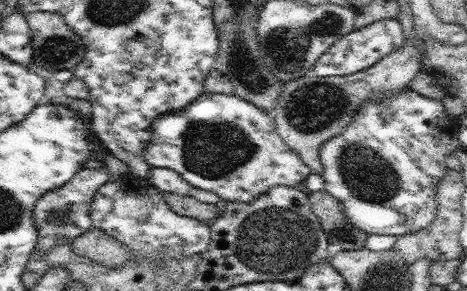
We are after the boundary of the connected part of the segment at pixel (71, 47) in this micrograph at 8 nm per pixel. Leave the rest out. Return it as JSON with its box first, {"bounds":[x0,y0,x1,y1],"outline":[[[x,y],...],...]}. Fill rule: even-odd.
{"bounds":[26,10,85,73],"outline":[[[42,10],[31,12],[26,16],[32,31],[32,65],[36,68],[45,68],[48,72],[57,73],[60,70],[74,72],[76,66],[84,58],[85,46],[80,36],[76,34],[56,12]]]}

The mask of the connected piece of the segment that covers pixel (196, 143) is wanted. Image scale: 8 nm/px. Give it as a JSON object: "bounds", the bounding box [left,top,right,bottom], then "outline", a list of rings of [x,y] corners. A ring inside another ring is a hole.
{"bounds":[143,92,311,203],"outline":[[[205,92],[202,96],[199,96],[196,100],[188,104],[188,106],[159,116],[159,118],[152,123],[151,142],[149,142],[148,146],[144,149],[143,155],[148,161],[148,164],[151,164],[153,167],[172,169],[180,176],[183,176],[184,180],[187,180],[192,186],[213,192],[217,194],[220,199],[224,199],[228,202],[249,203],[257,196],[263,195],[263,192],[266,192],[269,188],[280,185],[293,187],[296,186],[296,184],[300,184],[302,180],[306,179],[307,176],[311,174],[311,168],[300,158],[300,155],[296,154],[292,150],[292,147],[289,147],[288,144],[279,137],[279,134],[276,132],[276,123],[272,112],[267,113],[261,108],[258,108],[255,104],[240,98],[236,94],[230,95]]]}

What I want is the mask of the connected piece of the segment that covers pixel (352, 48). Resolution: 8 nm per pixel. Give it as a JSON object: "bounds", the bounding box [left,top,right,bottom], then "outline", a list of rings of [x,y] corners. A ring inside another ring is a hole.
{"bounds":[311,18,405,78],"outline":[[[385,18],[377,20],[368,26],[358,30],[354,29],[350,34],[337,40],[323,55],[316,61],[311,73],[322,78],[328,76],[347,76],[364,70],[376,64],[382,57],[390,54],[394,49],[403,45],[405,36],[399,19]]]}

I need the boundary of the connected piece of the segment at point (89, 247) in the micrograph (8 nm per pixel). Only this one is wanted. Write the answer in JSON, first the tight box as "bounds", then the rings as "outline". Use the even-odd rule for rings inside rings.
{"bounds":[72,227,133,268],"outline":[[[96,227],[74,239],[72,246],[80,256],[84,255],[106,268],[120,268],[120,265],[133,258],[116,238]]]}

